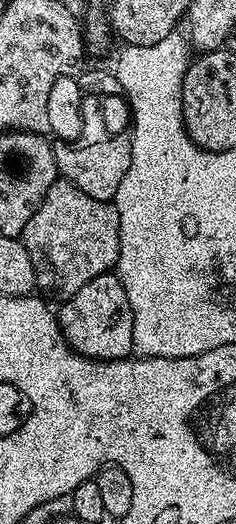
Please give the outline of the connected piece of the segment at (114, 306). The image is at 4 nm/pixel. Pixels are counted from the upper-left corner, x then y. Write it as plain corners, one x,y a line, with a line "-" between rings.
109,273
86,281
78,293
63,300
59,306
60,331
78,354
87,359
126,359
133,354
134,313
119,275

